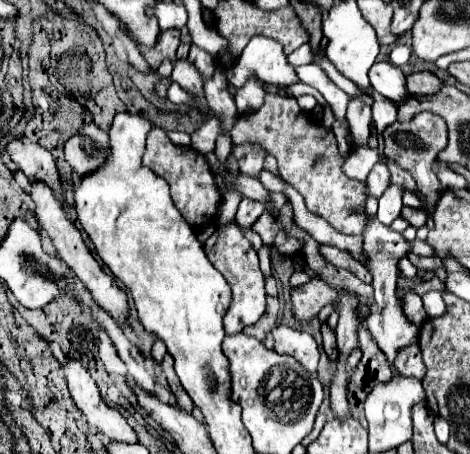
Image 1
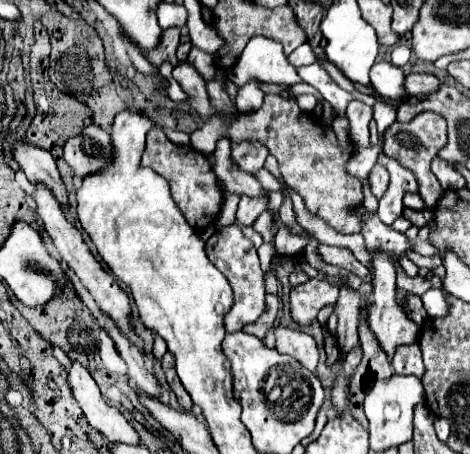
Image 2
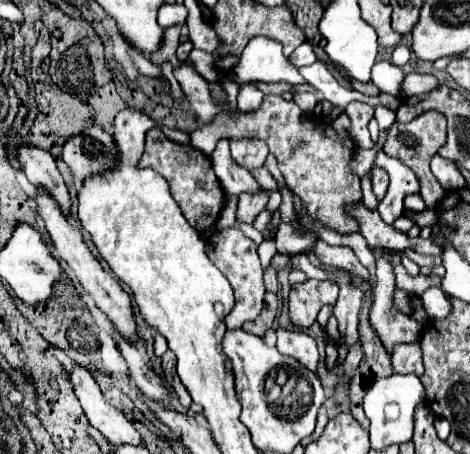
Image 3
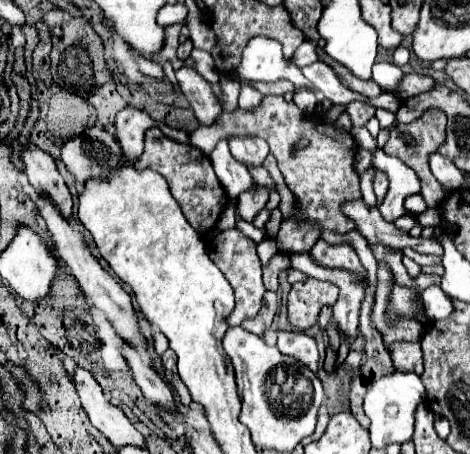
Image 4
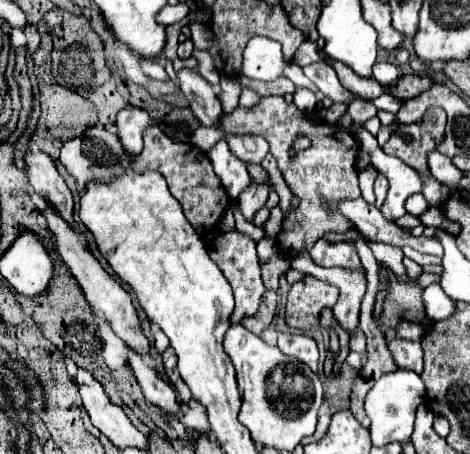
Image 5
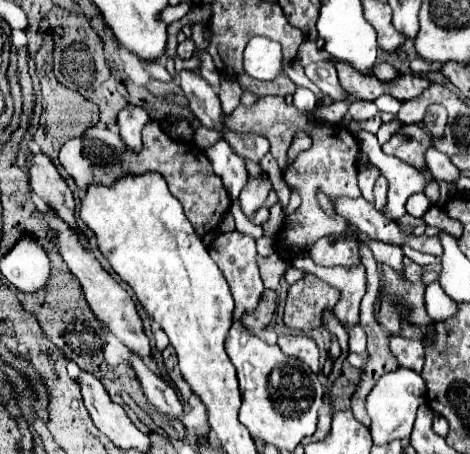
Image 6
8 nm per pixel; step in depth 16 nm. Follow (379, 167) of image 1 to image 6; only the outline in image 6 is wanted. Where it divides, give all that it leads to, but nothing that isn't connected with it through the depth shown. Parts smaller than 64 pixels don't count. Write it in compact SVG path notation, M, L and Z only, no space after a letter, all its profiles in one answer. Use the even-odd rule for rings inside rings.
M380 176L374 186L374 206L378 212L382 212L386 206L386 194L388 194L388 182L384 180L384 176Z

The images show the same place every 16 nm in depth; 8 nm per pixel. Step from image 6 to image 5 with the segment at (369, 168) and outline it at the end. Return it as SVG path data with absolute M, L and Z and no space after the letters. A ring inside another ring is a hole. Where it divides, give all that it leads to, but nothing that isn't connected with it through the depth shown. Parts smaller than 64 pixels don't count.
M370 165L358 174L359 187L362 197L369 204L375 204L375 195L373 191L374 182L377 176L377 169Z

